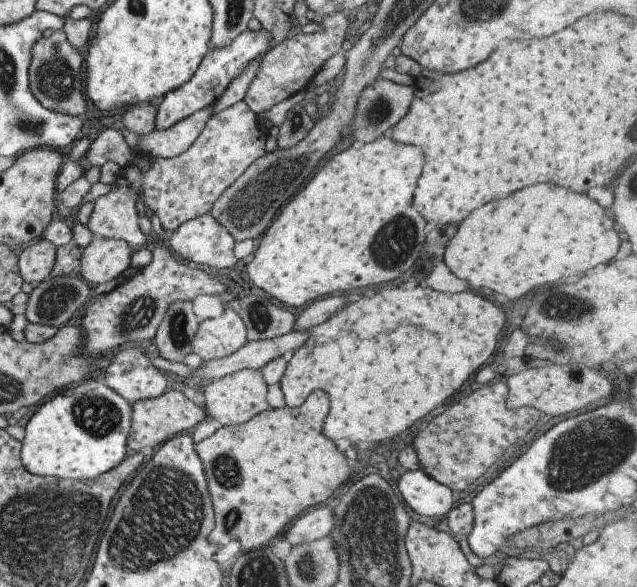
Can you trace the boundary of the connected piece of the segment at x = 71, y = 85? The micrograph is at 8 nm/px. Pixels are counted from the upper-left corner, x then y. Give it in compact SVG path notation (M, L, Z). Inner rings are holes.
M61 29L54 30L49 37L42 36L31 48L27 80L32 95L46 109L71 116L82 116L86 103L80 67L82 67L80 53L66 39Z

